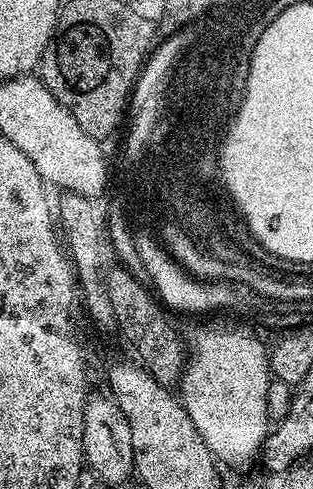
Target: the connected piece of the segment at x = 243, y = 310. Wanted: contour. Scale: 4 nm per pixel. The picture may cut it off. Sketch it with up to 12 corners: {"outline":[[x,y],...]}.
{"outline":[[142,239],[143,272],[156,277],[163,308],[186,315],[266,312],[250,291],[230,291],[191,274],[161,246]]}

